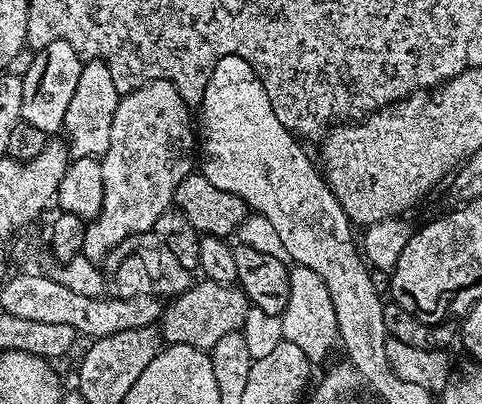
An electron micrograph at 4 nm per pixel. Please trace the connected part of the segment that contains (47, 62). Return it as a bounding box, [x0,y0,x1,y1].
[22,40,84,136]

